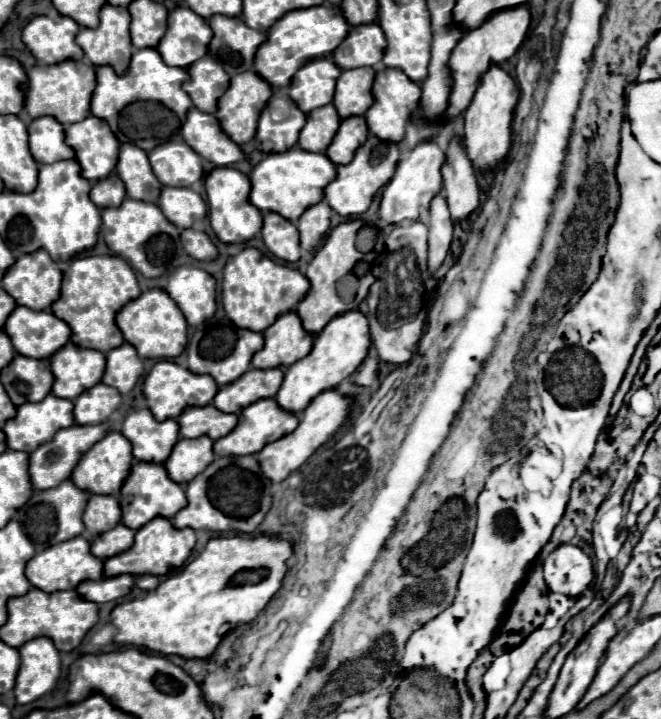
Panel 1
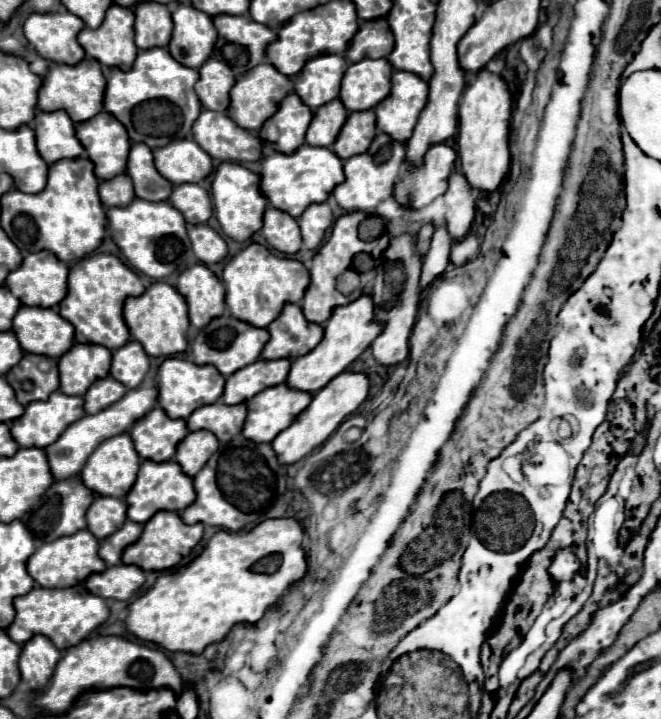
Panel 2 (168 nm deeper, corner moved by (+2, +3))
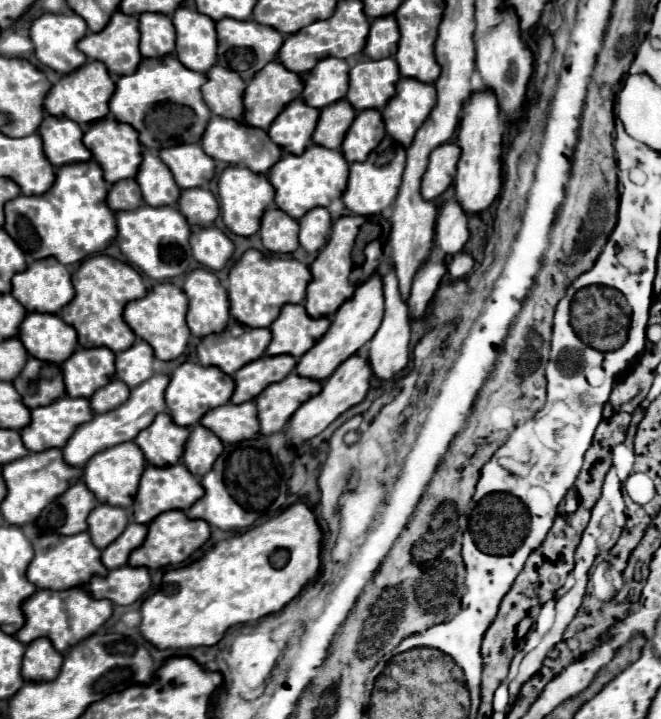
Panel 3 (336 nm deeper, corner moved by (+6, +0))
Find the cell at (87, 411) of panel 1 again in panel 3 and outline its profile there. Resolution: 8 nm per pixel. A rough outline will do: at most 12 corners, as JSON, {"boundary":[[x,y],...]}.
{"boundary":[[120,380],[98,388],[90,406],[108,412],[126,402],[130,388]]}

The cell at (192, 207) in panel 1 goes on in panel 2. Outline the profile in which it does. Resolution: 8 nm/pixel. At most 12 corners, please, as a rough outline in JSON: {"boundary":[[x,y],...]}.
{"boundary":[[176,185],[170,203],[186,223],[212,217],[210,195],[200,185]]}

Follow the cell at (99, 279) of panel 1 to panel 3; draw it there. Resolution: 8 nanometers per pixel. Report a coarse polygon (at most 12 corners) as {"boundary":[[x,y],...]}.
{"boundary":[[104,254],[72,274],[58,316],[82,348],[114,354],[136,336],[122,312],[146,296],[132,266]]}

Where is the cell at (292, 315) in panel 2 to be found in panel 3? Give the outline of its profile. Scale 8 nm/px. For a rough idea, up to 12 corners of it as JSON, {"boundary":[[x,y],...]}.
{"boundary":[[286,304],[270,326],[266,354],[300,358],[324,336],[328,318]]}

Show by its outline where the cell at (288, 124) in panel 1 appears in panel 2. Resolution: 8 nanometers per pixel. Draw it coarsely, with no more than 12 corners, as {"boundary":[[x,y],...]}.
{"boundary":[[296,93],[282,99],[260,129],[266,147],[294,153],[312,111]]}

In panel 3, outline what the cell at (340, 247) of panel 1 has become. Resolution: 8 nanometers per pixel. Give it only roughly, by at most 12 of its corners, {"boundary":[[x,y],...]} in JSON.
{"boundary":[[364,216],[334,222],[310,266],[304,308],[332,316],[352,298],[352,248]]}

